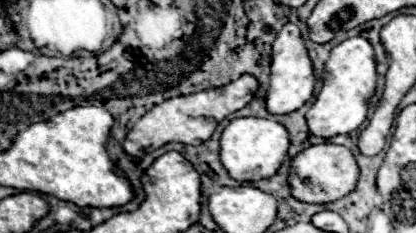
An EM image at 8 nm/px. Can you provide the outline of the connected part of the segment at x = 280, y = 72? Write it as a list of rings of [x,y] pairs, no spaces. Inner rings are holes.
[[[285,24],[277,38],[273,40],[273,52],[271,52],[271,82],[265,96],[265,106],[269,114],[289,114],[293,110],[299,110],[311,96],[313,96],[313,66],[307,56],[307,50],[301,40],[301,32],[295,24]]]

